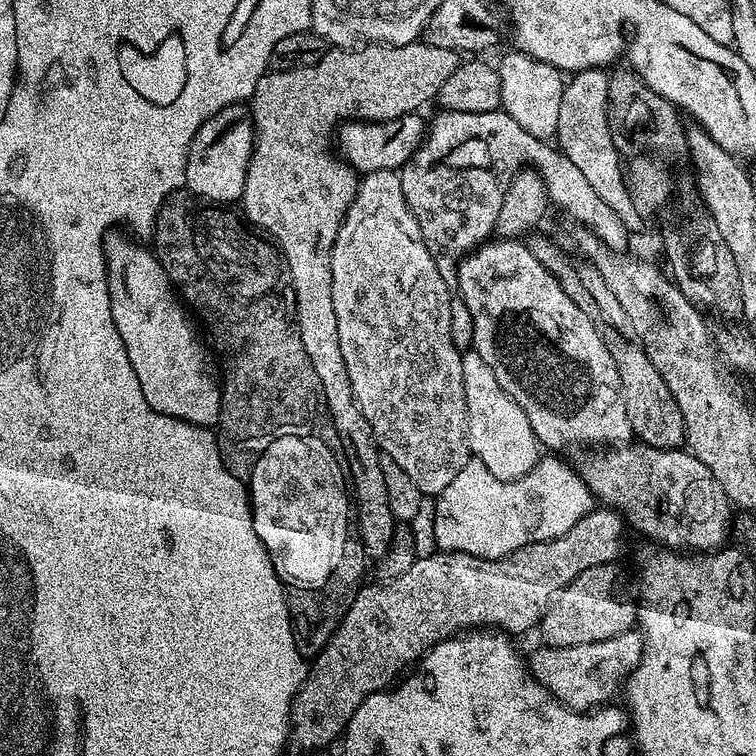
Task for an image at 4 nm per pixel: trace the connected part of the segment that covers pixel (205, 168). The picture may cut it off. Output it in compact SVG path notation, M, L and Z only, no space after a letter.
M243 103L226 106L214 118L210 118L194 134L194 142L188 151L188 161L186 162L186 174L184 182L187 191L193 192L195 196L200 196L209 202L215 202L221 206L232 206L243 197L246 186L246 170L250 166L252 149L256 147L256 129L252 122L249 109Z

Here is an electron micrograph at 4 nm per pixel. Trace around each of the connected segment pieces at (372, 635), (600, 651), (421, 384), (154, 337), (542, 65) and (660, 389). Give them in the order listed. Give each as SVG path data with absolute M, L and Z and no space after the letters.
M596 506L574 526L570 526L566 534L527 544L502 558L491 560L465 552L432 550L429 556L417 555L414 566L410 566L406 574L381 584L372 582L372 585L369 583L361 587L354 602L350 602L350 610L346 610L336 627L336 633L328 639L328 645L311 661L300 693L292 700L291 747L312 752L335 740L337 743L352 721L354 710L362 706L366 697L375 696L387 689L393 683L391 680L407 664L415 665L443 640L459 637L469 630L499 630L504 634L528 632L531 628L533 631L546 614L552 599L567 584L574 582L582 570L590 570L590 566L611 564L617 559L616 555L624 544L624 528L626 521L615 508Z
M633 630L631 632L623 632L622 634L616 635L614 638L602 638L602 642L582 642L582 646L566 646L565 648L549 648L547 646L540 646L540 649L533 654L532 657L527 657L526 667L530 673L531 679L535 680L537 685L543 687L545 693L551 696L555 703L562 705L563 708L567 708L570 712L586 712L589 710L599 709L612 695L619 693L623 689L624 681L628 679L629 674L631 674L634 669L638 666L638 662L642 658L644 653L644 637L639 631Z
M397 171L365 173L357 183L354 202L344 215L343 224L339 228L331 252L331 297L334 298L334 312L335 317L338 318L339 345L350 377L353 396L359 404L359 409L362 410L363 417L370 423L371 432L375 436L381 453L391 459L395 466L406 472L424 496L430 496L430 494L439 496L446 486L454 482L459 471L472 458L466 436L463 353L454 342L453 332L450 330L453 301L450 292L452 292L450 285L442 278L436 260L426 249L417 219L406 206L399 173Z
M112 230L104 237L104 258L108 261L110 310L114 318L114 326L118 326L118 334L126 346L129 367L132 367L137 383L142 386L144 400L150 402L155 412L161 412L203 428L213 428L220 422L221 381L218 379L217 365L214 360L212 365L212 360L208 357L209 345L207 343L204 345L200 341L200 336L192 325L193 317L182 303L177 289L173 287L155 251L151 247L143 248L140 245L143 243L127 235L119 236L118 233L119 231Z
M511 50L498 63L500 81L502 82L502 108L534 138L551 141L558 126L558 106L562 106L562 94L566 83L559 68L546 62L538 62L519 50Z
M608 328L603 331L604 344L610 350L619 370L619 380L622 382L623 402L626 407L626 416L630 421L633 435L643 444L651 448L677 449L684 441L684 423L681 411L674 402L669 388L662 381L661 374L650 362L649 356L635 341L624 340L617 329Z

